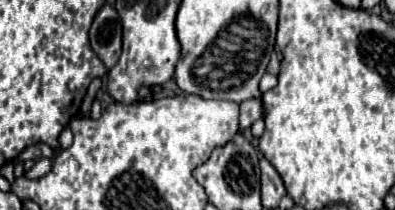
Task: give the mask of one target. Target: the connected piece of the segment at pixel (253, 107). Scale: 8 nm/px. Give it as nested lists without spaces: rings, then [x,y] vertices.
[[[249,99],[241,103],[241,119],[239,119],[239,133],[249,129],[257,119],[261,119],[261,103],[257,99]]]

